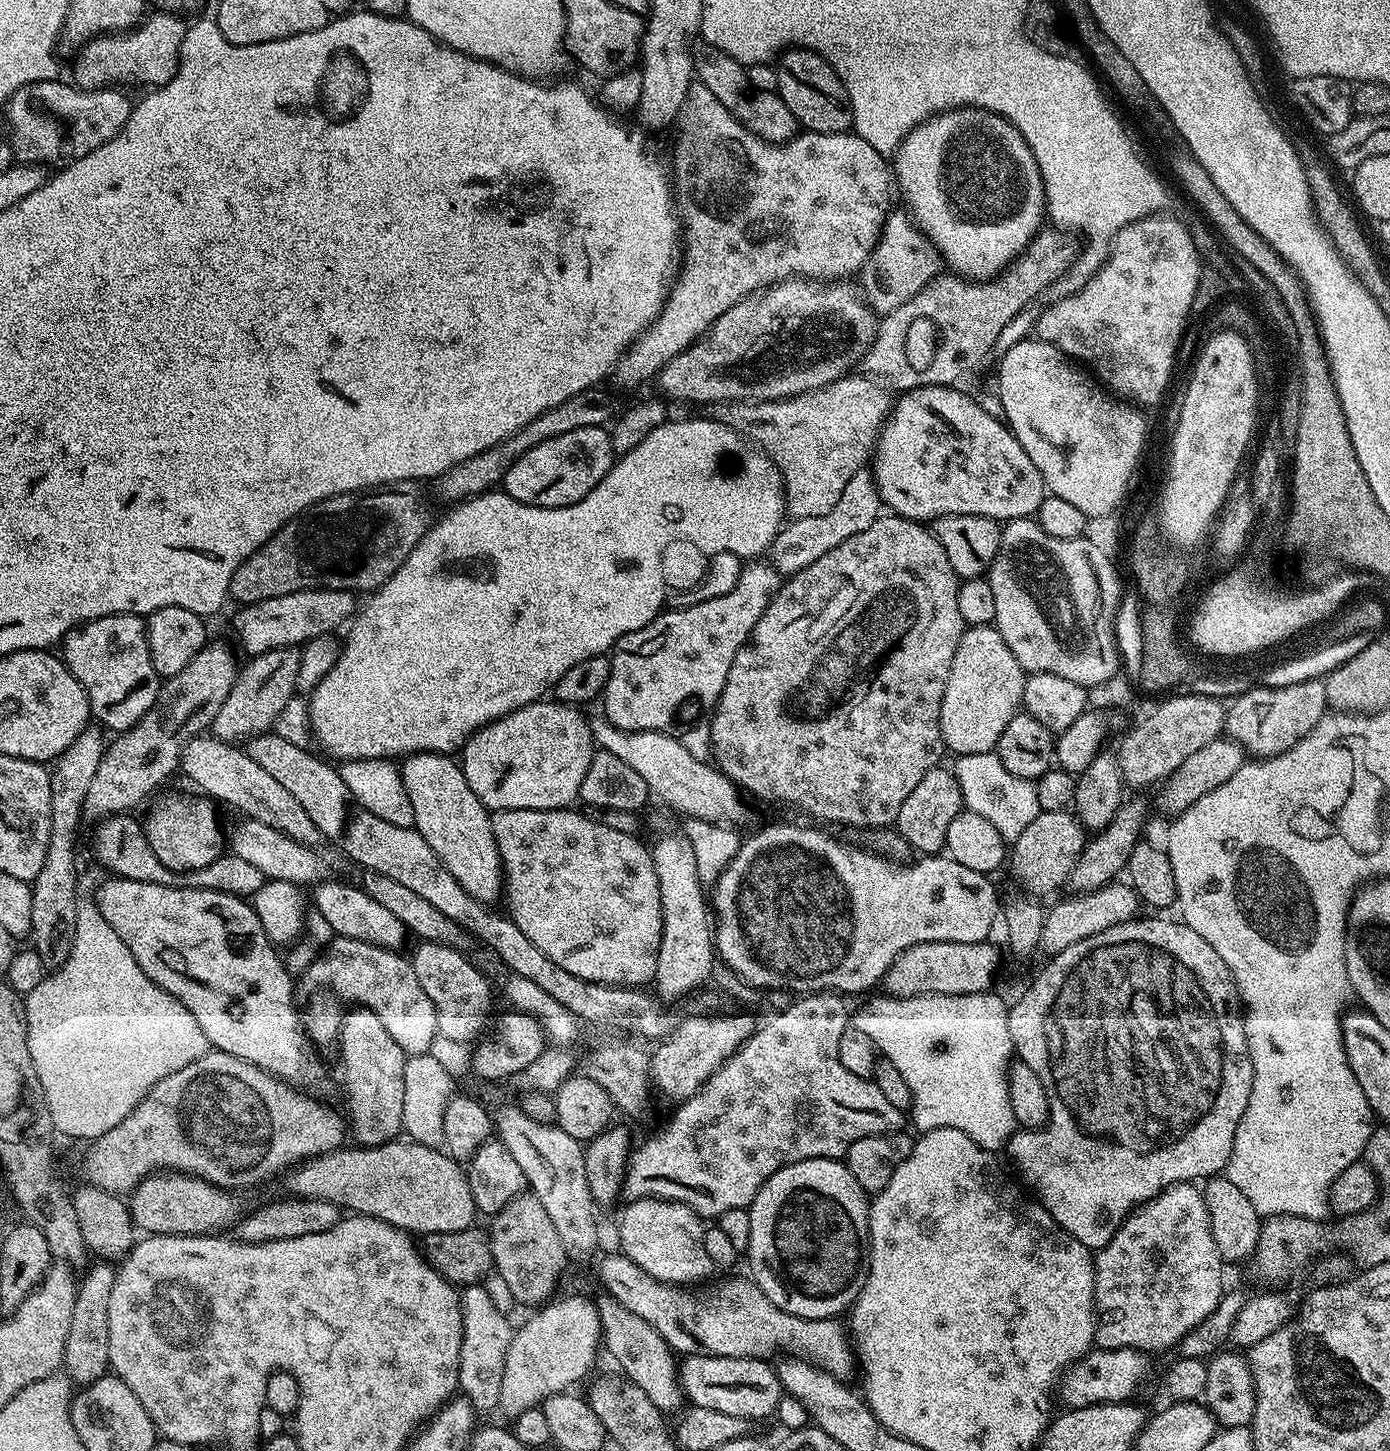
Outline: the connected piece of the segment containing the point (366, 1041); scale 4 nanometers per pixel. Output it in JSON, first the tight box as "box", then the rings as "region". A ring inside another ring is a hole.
{"box":[340,1006,407,1148],"region":[[[352,1006],[340,1023],[340,1060],[344,1063],[344,1086],[348,1090],[350,1136],[357,1145],[373,1148],[388,1144],[401,1135],[402,1104],[405,1101],[405,1069],[407,1059],[398,1042],[390,1038],[390,1030],[382,1026],[378,1014],[368,1008]]]}

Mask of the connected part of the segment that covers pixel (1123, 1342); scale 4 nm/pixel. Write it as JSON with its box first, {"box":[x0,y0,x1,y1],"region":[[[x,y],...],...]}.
{"box":[1093,1182,1226,1354],"region":[[[1192,1182],[1183,1184],[1173,1184],[1170,1188],[1165,1188],[1159,1192],[1153,1200],[1147,1200],[1134,1212],[1130,1212],[1125,1220],[1120,1223],[1120,1228],[1110,1238],[1110,1242],[1104,1248],[1095,1253],[1095,1280],[1093,1282],[1093,1294],[1095,1296],[1095,1311],[1098,1313],[1098,1323],[1096,1325],[1095,1343],[1101,1349],[1113,1348],[1136,1348],[1140,1352],[1155,1354],[1154,1352],[1164,1352],[1167,1348],[1174,1349],[1181,1343],[1181,1340],[1188,1332],[1194,1330],[1207,1316],[1214,1311],[1220,1302],[1221,1296],[1226,1292],[1224,1286],[1225,1261],[1221,1260],[1220,1252],[1216,1249],[1214,1234],[1210,1230],[1210,1218],[1206,1210],[1203,1191]]]}

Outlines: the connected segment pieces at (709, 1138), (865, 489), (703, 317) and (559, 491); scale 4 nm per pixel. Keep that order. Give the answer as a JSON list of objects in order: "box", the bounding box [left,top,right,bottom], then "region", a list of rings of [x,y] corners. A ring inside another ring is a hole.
[{"box":[641,992,906,1179],"region":[[[835,992],[811,993],[810,1000],[813,1000],[813,1002],[816,1003],[816,1016],[818,1019],[824,1020],[824,1024],[814,1025],[812,1028],[812,1032],[808,1032],[808,1033],[804,1033],[804,1004],[802,1001],[800,1001],[803,999],[796,998],[793,1000],[796,1000],[796,1001],[794,1001],[792,1004],[792,1016],[790,1013],[784,1012],[781,1014],[781,1016],[770,1017],[769,1020],[765,1022],[765,1024],[763,1021],[763,1023],[761,1023],[759,1027],[757,1027],[756,1031],[752,1033],[752,1036],[750,1037],[750,1039],[748,1039],[748,1041],[745,1042],[745,1044],[743,1044],[743,1046],[740,1049],[738,1049],[737,1052],[735,1052],[734,1055],[732,1055],[732,1057],[730,1057],[729,1060],[727,1060],[727,1062],[724,1065],[722,1065],[722,1067],[720,1067],[720,1069],[718,1069],[716,1073],[713,1074],[713,1076],[709,1078],[708,1081],[706,1081],[704,1085],[700,1087],[700,1089],[693,1094],[692,1097],[690,1097],[690,1099],[683,1101],[683,1103],[681,1103],[679,1107],[677,1107],[680,1109],[678,1109],[677,1112],[674,1113],[672,1116],[672,1129],[664,1128],[660,1132],[660,1136],[662,1139],[664,1140],[669,1139],[668,1140],[668,1156],[669,1157],[663,1156],[663,1154],[660,1152],[652,1153],[652,1151],[654,1151],[655,1148],[658,1147],[660,1144],[660,1140],[658,1137],[652,1136],[649,1138],[648,1141],[645,1142],[644,1144],[645,1150],[643,1149],[644,1151],[643,1158],[644,1158],[645,1164],[642,1165],[641,1167],[642,1178],[650,1178],[650,1176],[666,1176],[667,1177],[672,1171],[674,1171],[674,1169],[679,1170],[681,1166],[685,1164],[685,1162],[703,1162],[703,1164],[706,1164],[706,1156],[734,1156],[734,1158],[738,1156],[740,1160],[734,1160],[734,1158],[732,1158],[732,1164],[734,1164],[734,1162],[740,1162],[740,1166],[742,1166],[742,1168],[738,1168],[738,1170],[744,1170],[744,1174],[750,1174],[750,1176],[760,1176],[760,1178],[764,1176],[767,1179],[770,1179],[776,1173],[776,1171],[778,1171],[779,1168],[785,1168],[786,1166],[790,1166],[794,1162],[802,1162],[803,1160],[809,1160],[810,1158],[822,1158],[822,1157],[826,1158],[827,1160],[838,1160],[838,1159],[847,1157],[848,1151],[850,1150],[850,1146],[854,1146],[854,1142],[858,1142],[858,1138],[866,1138],[870,1134],[886,1134],[887,1132],[898,1132],[905,1127],[904,1120],[906,1124],[906,1116],[905,1116],[905,1113],[901,1110],[901,1108],[899,1108],[898,1106],[890,1106],[889,1100],[887,1100],[884,1097],[884,1095],[882,1095],[882,1090],[878,1090],[878,1086],[876,1084],[873,1084],[871,1079],[864,1079],[862,1077],[858,1077],[856,1074],[850,1074],[850,1070],[846,1070],[846,1066],[842,1066],[842,1062],[839,1061],[840,1041],[838,1037],[841,1036],[843,1032],[846,1031],[850,1025],[850,1012],[849,1010],[847,1012],[847,1010],[844,1009],[844,1004],[842,1001],[840,1001],[843,999],[841,999],[841,997],[837,995],[837,993]],[[756,1096],[772,1096],[772,1100],[756,1100]]]},{"box":[770,470,882,574],"region":[[[861,470],[846,482],[846,490],[842,490],[842,498],[834,502],[834,510],[821,516],[811,516],[801,520],[792,518],[780,529],[780,535],[774,538],[770,549],[770,563],[777,572],[791,574],[809,568],[822,554],[830,554],[834,546],[842,546],[846,538],[854,538],[862,530],[874,526],[874,522],[882,515],[880,495],[876,489],[876,479],[871,471]]]},{"box":[614,82,894,388],"region":[[[694,82],[692,85],[688,87],[688,94],[684,97],[684,106],[682,109],[682,121],[684,120],[685,128],[680,132],[680,141],[676,144],[676,172],[680,175],[680,184],[678,180],[678,188],[680,188],[684,192],[692,192],[692,196],[688,196],[684,200],[684,205],[681,203],[678,208],[678,215],[682,221],[682,236],[683,239],[686,241],[686,247],[683,249],[682,252],[682,264],[684,260],[684,269],[677,271],[675,273],[674,279],[671,281],[670,284],[670,291],[668,293],[668,298],[665,300],[664,305],[662,306],[662,310],[658,314],[658,318],[655,322],[649,326],[649,328],[645,331],[640,333],[640,336],[637,340],[635,340],[632,345],[624,351],[624,355],[621,356],[619,362],[616,364],[616,370],[614,373],[614,380],[617,380],[618,383],[621,384],[624,388],[636,388],[639,384],[644,383],[646,380],[650,379],[652,376],[653,378],[659,377],[660,371],[663,370],[664,367],[667,366],[671,362],[673,358],[678,355],[680,352],[684,352],[689,348],[689,346],[695,342],[695,340],[700,337],[700,335],[705,332],[710,326],[714,326],[714,322],[718,322],[718,318],[722,318],[722,314],[726,314],[726,310],[730,310],[730,306],[734,306],[738,302],[742,302],[745,300],[751,292],[759,292],[761,288],[768,288],[773,284],[777,284],[783,280],[790,280],[795,277],[803,277],[809,280],[817,280],[817,281],[825,281],[825,282],[833,282],[833,281],[843,281],[845,278],[852,278],[850,276],[854,275],[856,272],[859,273],[861,269],[865,267],[868,263],[868,259],[872,257],[872,252],[876,248],[876,244],[880,241],[880,235],[882,234],[882,230],[884,229],[884,223],[886,222],[886,218],[888,217],[888,213],[890,211],[890,205],[888,203],[892,200],[892,192],[894,196],[894,176],[893,173],[890,171],[890,164],[889,161],[883,156],[878,150],[874,150],[874,146],[870,146],[870,142],[866,142],[861,138],[861,136],[856,135],[855,131],[849,130],[847,132],[839,132],[838,134],[822,134],[821,132],[809,132],[807,130],[801,131],[799,134],[794,135],[791,140],[787,143],[783,144],[773,144],[768,143],[765,140],[760,139],[754,133],[749,132],[747,128],[740,123],[739,120],[733,116],[731,110],[729,110],[726,106],[722,104],[711,93],[710,90],[706,88],[702,83]]]},{"box":[526,425,616,508],"region":[[[603,425],[570,430],[569,433],[539,443],[526,455],[532,456],[532,468],[536,468],[536,476],[544,472],[544,492],[548,492],[548,488],[552,488],[552,480],[556,480],[556,496],[548,496],[548,500],[544,500],[544,508],[564,508],[580,501],[596,488],[616,461],[611,433]]]}]

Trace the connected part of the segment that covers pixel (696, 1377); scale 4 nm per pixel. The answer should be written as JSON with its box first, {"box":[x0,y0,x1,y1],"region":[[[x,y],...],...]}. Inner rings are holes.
{"box":[679,1354,782,1422],"region":[[[688,1354],[679,1361],[679,1381],[683,1390],[690,1390],[690,1394],[687,1399],[691,1401],[693,1405],[698,1402],[706,1402],[706,1408],[715,1407],[711,1402],[708,1402],[710,1398],[710,1380],[714,1378],[714,1374],[710,1372],[718,1372],[718,1368],[724,1368],[724,1372],[730,1372],[730,1368],[736,1364],[736,1368],[744,1368],[742,1364],[746,1364],[748,1370],[754,1372],[754,1390],[752,1390],[752,1384],[746,1384],[744,1388],[742,1386],[732,1386],[732,1388],[723,1388],[718,1393],[718,1396],[714,1397],[716,1401],[715,1406],[724,1408],[722,1414],[734,1414],[738,1418],[749,1422],[755,1422],[755,1420],[764,1420],[767,1416],[771,1417],[776,1411],[778,1402],[782,1395],[782,1389],[780,1387],[780,1378],[775,1367],[772,1368],[767,1359],[752,1360],[747,1356],[746,1358],[730,1358],[729,1356],[702,1356],[699,1354]],[[720,1362],[726,1362],[726,1366],[720,1366]]]}

